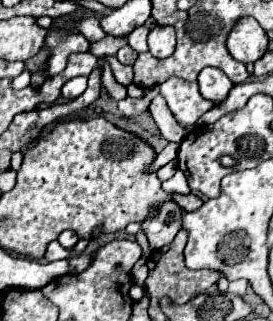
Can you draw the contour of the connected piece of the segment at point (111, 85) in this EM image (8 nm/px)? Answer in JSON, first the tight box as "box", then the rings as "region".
{"box":[102,62,127,102],"region":[[[105,62],[102,65],[102,68],[103,68],[102,82],[110,97],[116,102],[122,100],[123,98],[126,98],[127,97],[126,87],[116,82],[111,71],[110,65],[107,62]]]}

